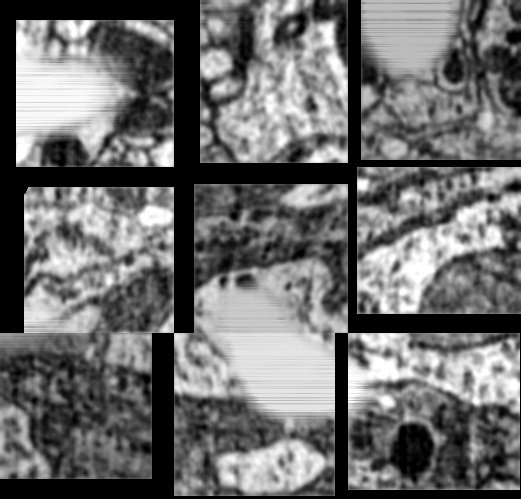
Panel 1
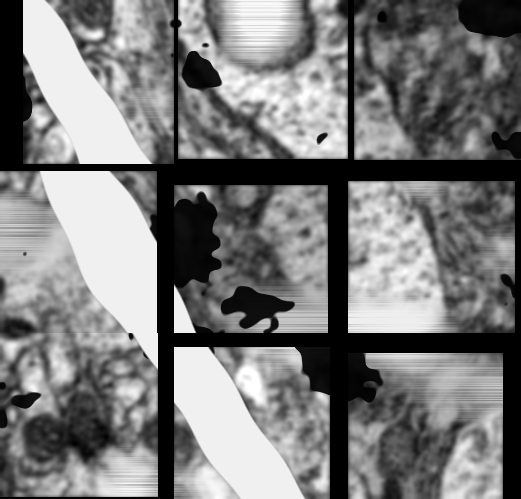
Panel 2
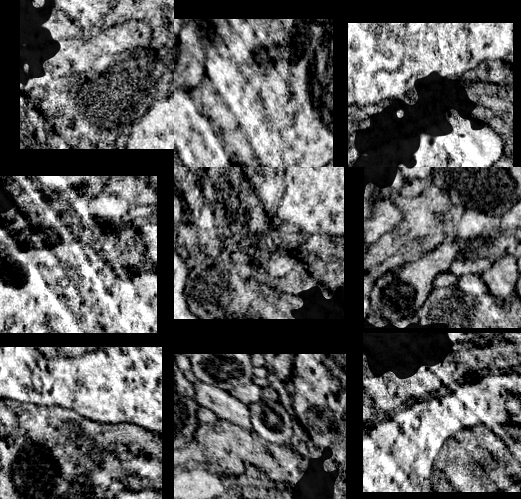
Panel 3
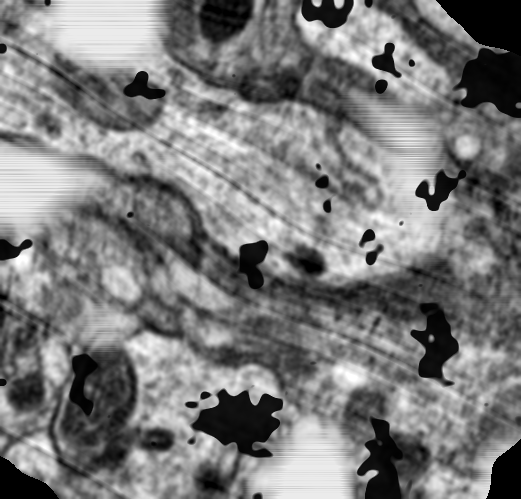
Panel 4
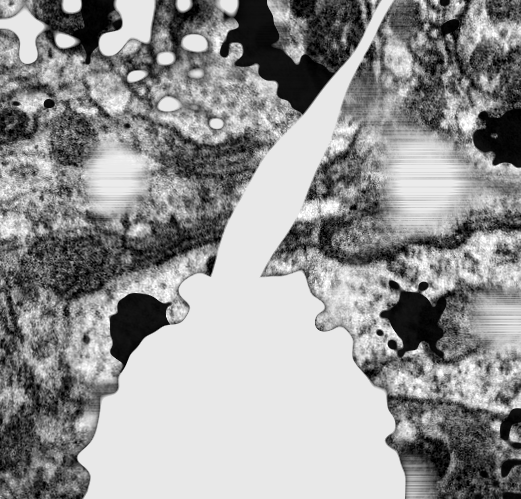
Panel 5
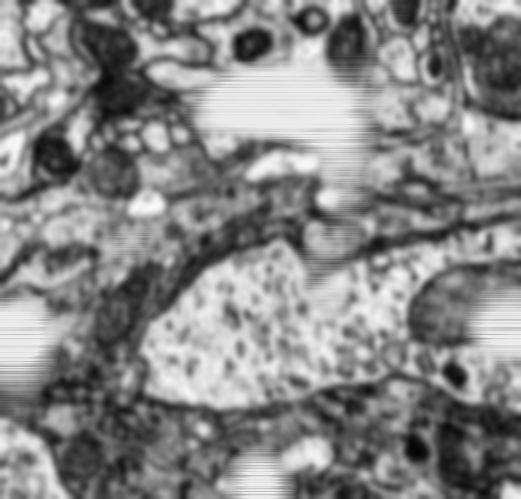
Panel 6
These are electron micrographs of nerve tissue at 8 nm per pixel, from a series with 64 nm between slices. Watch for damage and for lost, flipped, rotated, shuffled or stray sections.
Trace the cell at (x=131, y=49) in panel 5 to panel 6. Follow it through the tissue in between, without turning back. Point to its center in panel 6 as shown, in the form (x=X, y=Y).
(x=168, y=75)

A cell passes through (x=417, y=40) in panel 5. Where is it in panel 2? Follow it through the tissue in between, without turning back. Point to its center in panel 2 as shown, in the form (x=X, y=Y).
(x=37, y=110)

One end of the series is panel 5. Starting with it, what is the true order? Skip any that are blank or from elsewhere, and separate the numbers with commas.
5, 4, 3, 1, 6, 2

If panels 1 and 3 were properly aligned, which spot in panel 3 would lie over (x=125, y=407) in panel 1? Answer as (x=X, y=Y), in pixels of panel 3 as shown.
(x=296, y=262)

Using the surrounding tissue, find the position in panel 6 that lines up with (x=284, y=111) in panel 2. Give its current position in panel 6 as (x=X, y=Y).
(x=365, y=294)

